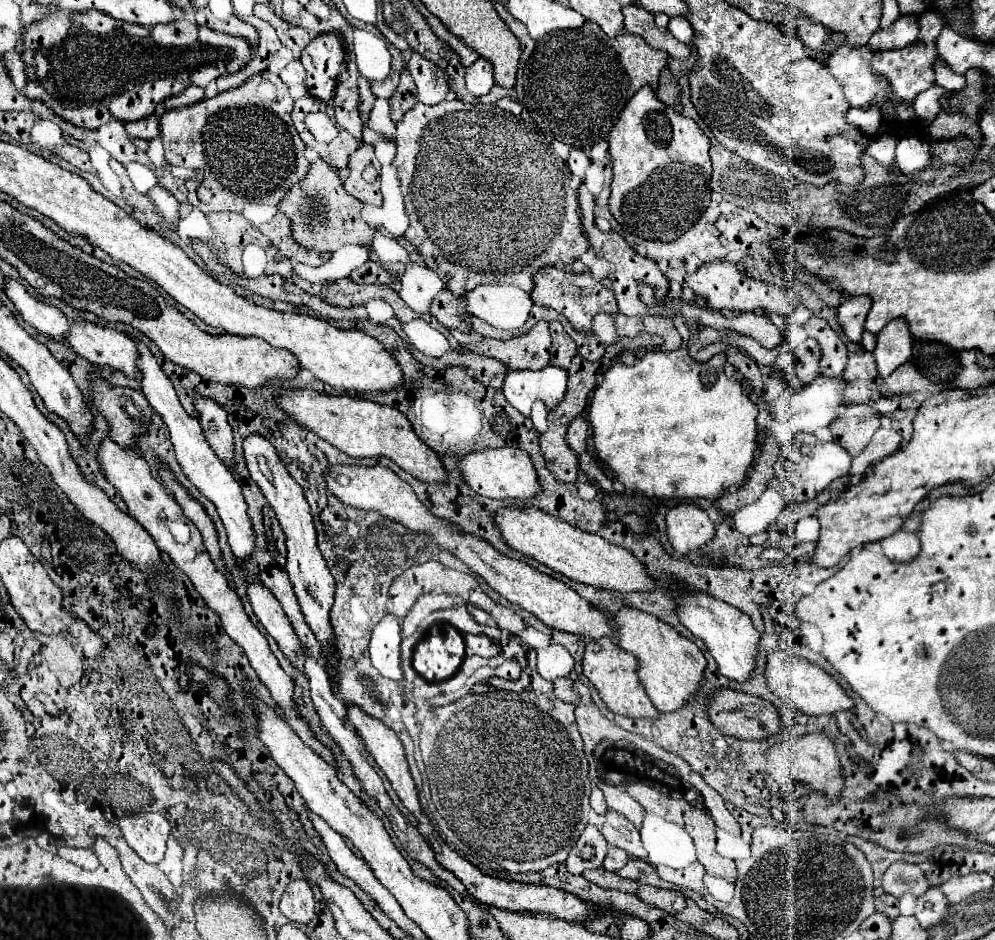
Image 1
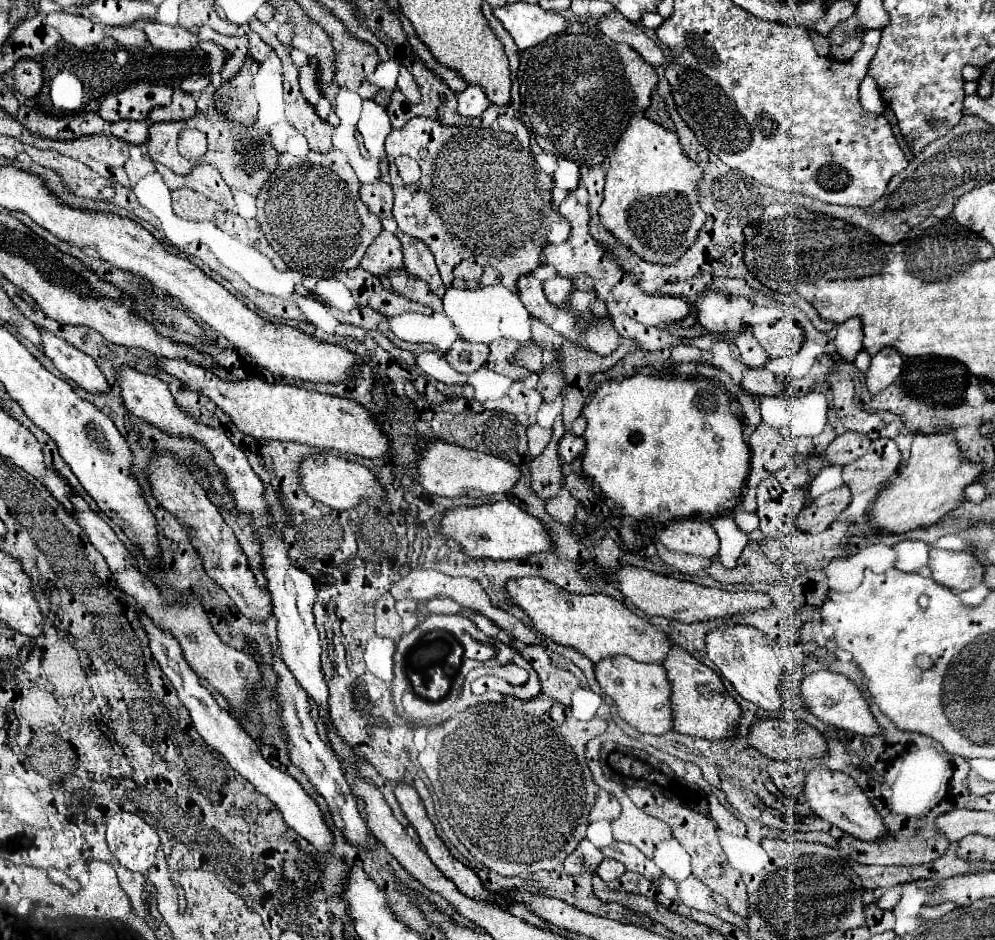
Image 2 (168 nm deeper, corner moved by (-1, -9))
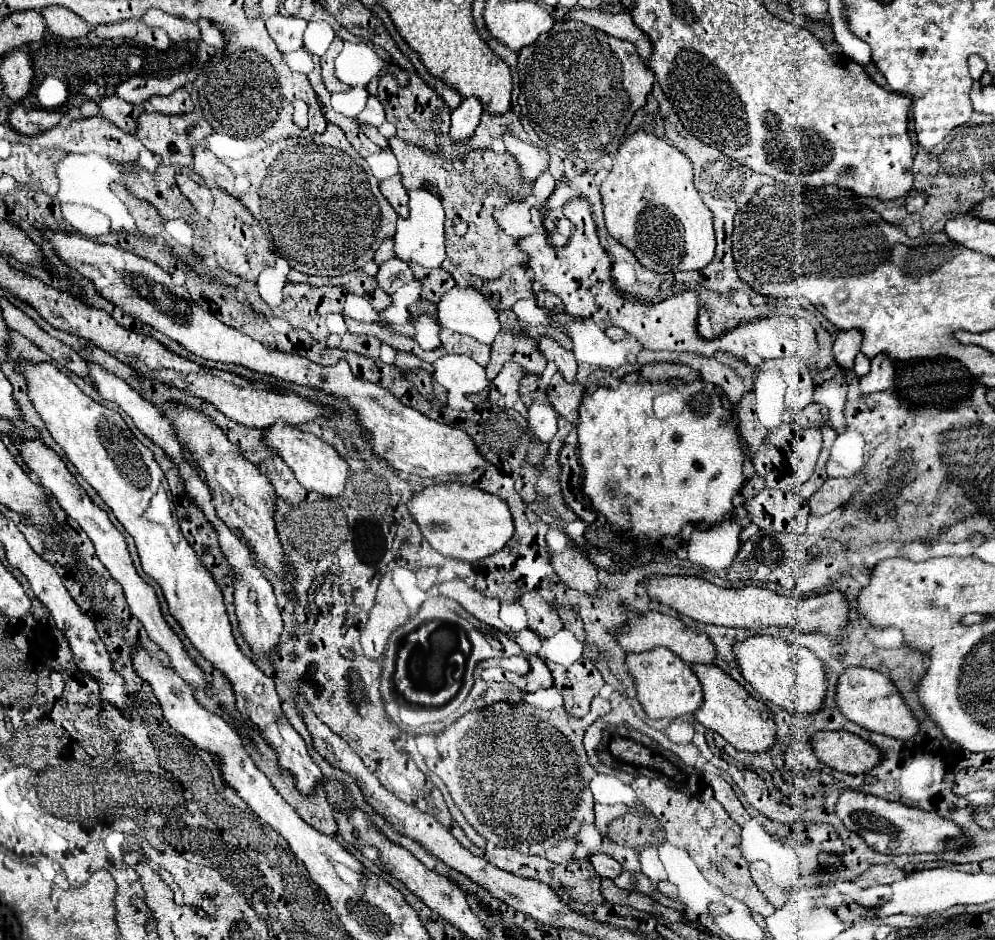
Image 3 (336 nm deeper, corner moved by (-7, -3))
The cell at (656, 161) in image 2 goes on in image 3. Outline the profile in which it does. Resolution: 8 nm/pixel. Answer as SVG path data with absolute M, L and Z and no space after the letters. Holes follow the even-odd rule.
M637 130L635 134L631 134L613 158L613 170L601 184L601 196L605 206L607 232L625 248L629 248L645 268L655 272L701 270L713 260L713 214L703 204L699 192L693 186L691 162L685 158L685 154L669 146L663 138L647 134L645 130Z

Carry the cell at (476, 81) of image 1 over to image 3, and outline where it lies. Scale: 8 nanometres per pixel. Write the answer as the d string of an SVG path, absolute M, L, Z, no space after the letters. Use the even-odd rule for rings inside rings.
M463 98L461 104L459 104L459 108L453 110L453 114L451 114L451 130L449 130L449 136L455 142L467 140L475 132L481 114L483 114L481 102L477 102L475 98Z

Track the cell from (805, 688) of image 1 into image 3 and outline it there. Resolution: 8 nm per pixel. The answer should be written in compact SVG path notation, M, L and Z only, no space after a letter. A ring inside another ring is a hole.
M851 666L837 678L835 704L841 710L841 714L845 714L845 718L859 724L861 728L867 728L869 732L879 732L879 734L885 734L891 738L905 740L905 738L915 736L919 730L917 720L913 718L911 710L901 700L893 682L885 674L869 670L869 668Z

